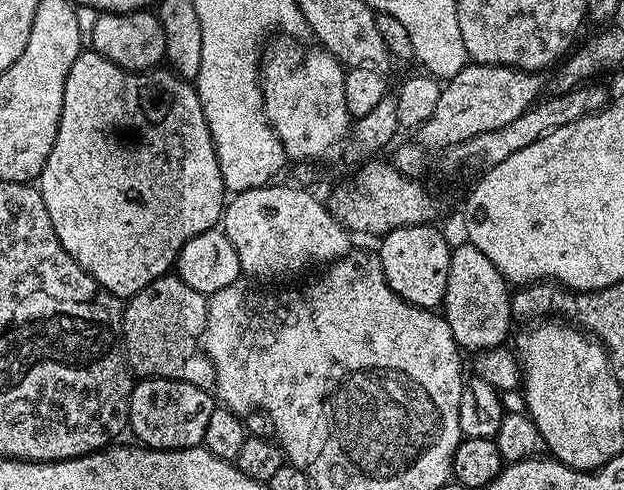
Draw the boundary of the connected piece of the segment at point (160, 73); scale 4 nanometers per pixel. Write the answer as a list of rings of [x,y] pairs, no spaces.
[[[91,48],[82,52],[75,60],[75,64],[71,64],[71,72],[67,72],[67,84],[63,88],[63,112],[59,120],[59,132],[55,136],[51,156],[47,156],[47,164],[43,164],[39,189],[43,196],[43,204],[47,204],[47,216],[51,216],[51,224],[55,224],[55,236],[59,236],[59,244],[63,244],[63,248],[67,248],[69,255],[104,290],[111,292],[118,300],[135,297],[140,290],[147,288],[147,284],[170,273],[174,269],[183,244],[187,244],[187,240],[203,232],[214,229],[222,221],[227,205],[227,191],[223,184],[223,176],[219,172],[215,144],[207,128],[207,116],[203,116],[203,104],[197,95],[196,85],[192,81],[180,78],[169,68],[144,72],[124,70],[111,64],[111,60],[107,60],[102,54],[96,54]]]

